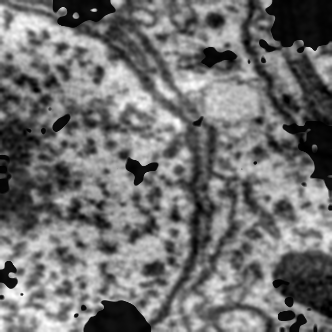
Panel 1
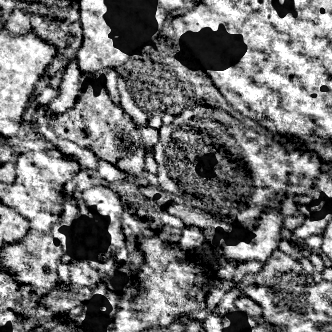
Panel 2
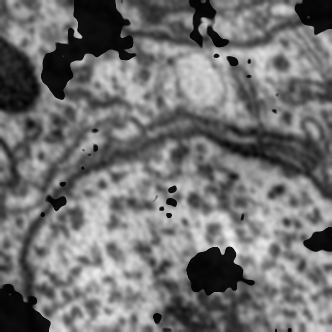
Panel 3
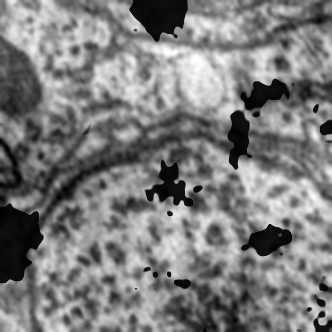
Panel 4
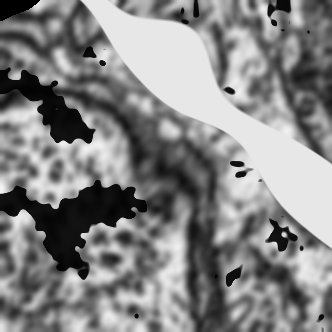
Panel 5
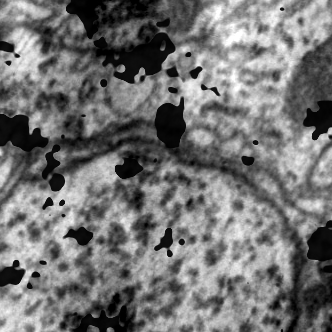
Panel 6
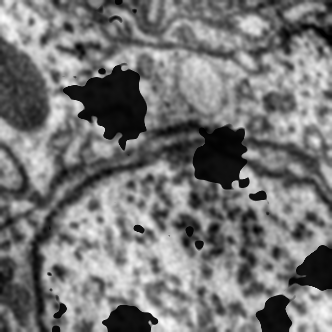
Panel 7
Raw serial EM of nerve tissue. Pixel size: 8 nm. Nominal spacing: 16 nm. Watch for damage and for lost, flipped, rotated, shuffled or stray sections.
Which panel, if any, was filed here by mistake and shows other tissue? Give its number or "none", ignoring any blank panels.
2

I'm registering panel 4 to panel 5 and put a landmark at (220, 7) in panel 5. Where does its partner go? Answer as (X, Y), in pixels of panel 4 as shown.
(70, 97)

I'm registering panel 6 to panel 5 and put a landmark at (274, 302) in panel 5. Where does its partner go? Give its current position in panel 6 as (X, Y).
(5, 108)

